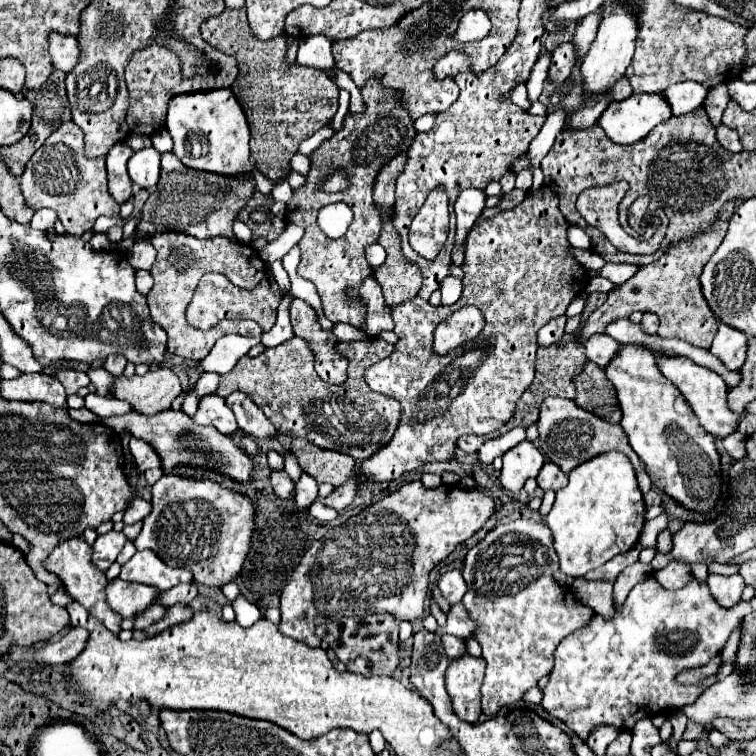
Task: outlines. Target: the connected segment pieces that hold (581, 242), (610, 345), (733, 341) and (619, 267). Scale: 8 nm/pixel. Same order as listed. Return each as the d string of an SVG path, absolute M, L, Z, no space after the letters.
M568 225L568 241L574 247L580 249L590 249L590 237L584 233L584 229L580 229L578 225Z
M596 333L596 335L588 337L584 343L584 351L586 351L588 361L594 361L600 367L608 365L608 359L612 355L616 355L618 347L620 347L620 343L614 341L612 337L608 337L606 333Z
M718 321L718 333L714 337L710 353L714 353L730 371L736 371L744 365L746 345L748 345L748 335Z
M606 263L602 267L602 271L594 273L592 271L592 277L606 277L610 279L614 285L622 285L624 281L628 281L634 273L638 271L636 265L630 265L630 263Z

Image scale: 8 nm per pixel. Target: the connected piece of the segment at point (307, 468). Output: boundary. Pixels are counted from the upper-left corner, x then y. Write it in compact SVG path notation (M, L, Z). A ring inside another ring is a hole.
M294 439L290 449L298 457L304 473L312 475L318 483L330 483L334 487L346 483L348 475L352 475L352 469L356 465L350 455L320 449L306 439Z

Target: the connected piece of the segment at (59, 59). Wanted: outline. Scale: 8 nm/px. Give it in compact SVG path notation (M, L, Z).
M52 31L48 35L48 53L52 57L52 65L64 73L72 71L72 67L78 61L78 43L72 35L62 35L58 31Z

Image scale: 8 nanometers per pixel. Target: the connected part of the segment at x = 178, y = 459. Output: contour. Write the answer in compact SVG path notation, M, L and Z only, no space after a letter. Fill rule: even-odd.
M168 409L168 411L156 413L156 415L142 415L142 413L130 411L124 417L108 417L102 421L104 421L104 425L112 427L116 433L120 433L122 429L130 429L130 433L134 437L140 437L140 439L146 439L148 443L152 443L152 447L160 455L162 467L166 471L176 465L188 463L188 465L198 465L198 467L208 465L210 469L230 475L236 481L248 481L248 477L252 473L252 459L230 437L222 435L214 427L196 425L192 421L192 417L188 417L184 411Z

